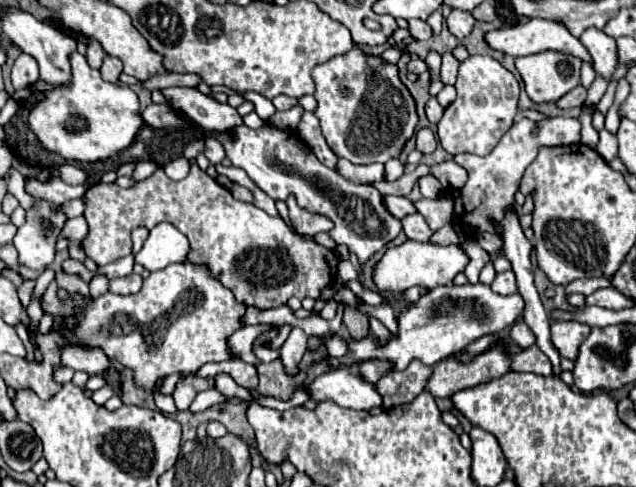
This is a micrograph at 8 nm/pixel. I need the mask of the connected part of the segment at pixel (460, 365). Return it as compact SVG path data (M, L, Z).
M499 342L499 346L491 346L487 354L477 354L471 362L459 360L461 354L463 352L455 352L433 366L433 372L425 384L427 392L447 398L457 390L489 382L511 370L513 356L503 350L503 342Z

